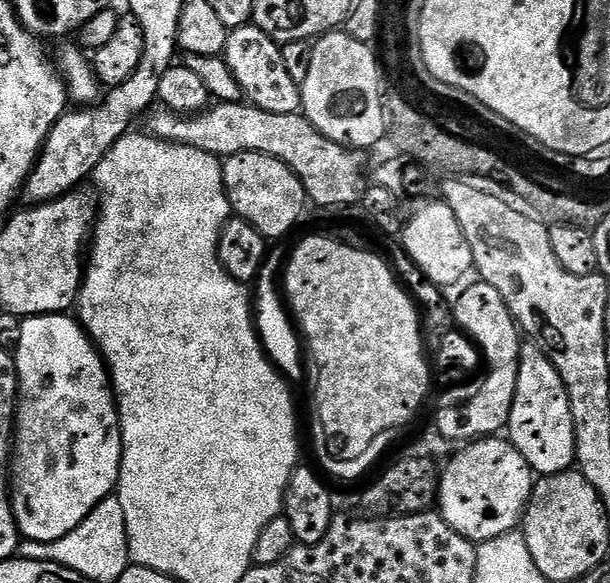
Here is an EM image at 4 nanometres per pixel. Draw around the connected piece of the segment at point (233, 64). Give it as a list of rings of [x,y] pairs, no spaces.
[[[255,22],[231,29],[222,55],[226,66],[230,66],[230,74],[234,74],[238,80],[243,99],[247,103],[262,110],[270,110],[270,114],[294,114],[301,111],[300,85],[295,84],[286,71],[281,45]]]

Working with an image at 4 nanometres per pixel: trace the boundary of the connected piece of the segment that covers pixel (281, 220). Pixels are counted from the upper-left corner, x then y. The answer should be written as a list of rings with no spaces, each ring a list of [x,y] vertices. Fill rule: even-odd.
[[[243,152],[231,154],[223,161],[224,193],[228,195],[231,211],[249,223],[265,238],[284,236],[300,220],[304,204],[309,203],[299,178],[278,158],[266,154]]]

